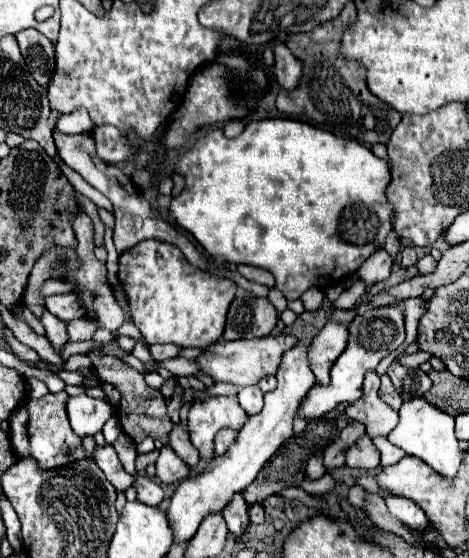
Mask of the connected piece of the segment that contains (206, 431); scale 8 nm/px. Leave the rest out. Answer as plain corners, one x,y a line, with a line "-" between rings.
205,396
193,400
189,408
191,442
203,460
211,460
215,456
213,438
221,428
241,430
245,422
247,414
239,406
237,396

